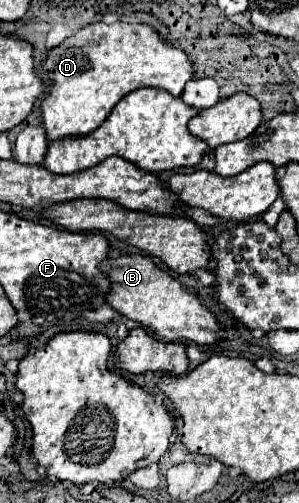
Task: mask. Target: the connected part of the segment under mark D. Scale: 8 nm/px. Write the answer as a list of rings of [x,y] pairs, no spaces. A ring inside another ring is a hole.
[[[90,23],[62,45],[50,49],[44,65],[50,83],[48,97],[42,101],[42,123],[50,141],[92,133],[128,93],[142,87],[158,87],[180,97],[186,83],[194,77],[188,55],[142,23]]]

